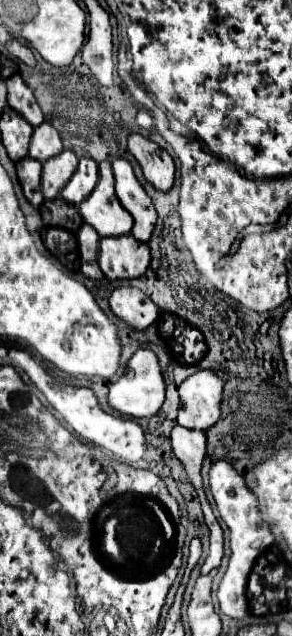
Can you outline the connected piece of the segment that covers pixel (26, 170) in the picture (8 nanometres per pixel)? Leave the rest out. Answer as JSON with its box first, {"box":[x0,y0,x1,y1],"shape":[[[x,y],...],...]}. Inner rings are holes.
{"box":[16,157,44,207],"shape":[[[24,157],[22,161],[16,163],[16,171],[18,171],[18,179],[20,179],[20,185],[24,189],[26,199],[34,207],[38,207],[44,201],[44,197],[40,193],[40,171],[42,171],[42,163],[36,161],[36,159]]]}

